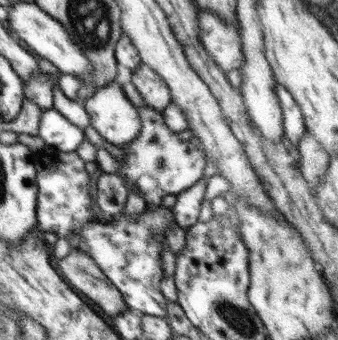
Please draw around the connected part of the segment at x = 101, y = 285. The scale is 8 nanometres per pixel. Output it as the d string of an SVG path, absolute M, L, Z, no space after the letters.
M75 248L58 264L70 285L95 302L108 316L119 317L130 310L119 290L103 277L101 268L89 254Z

